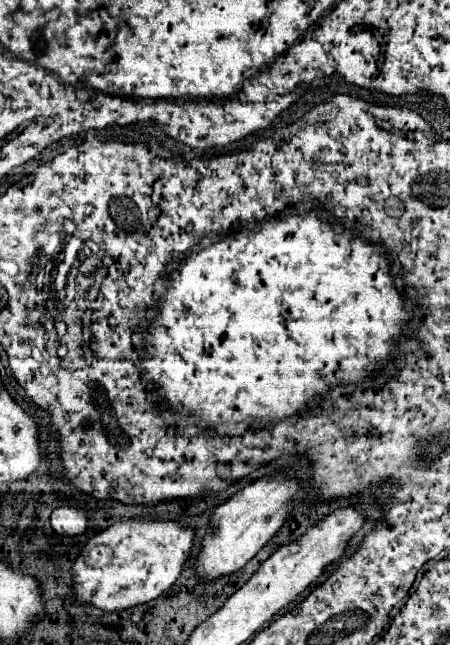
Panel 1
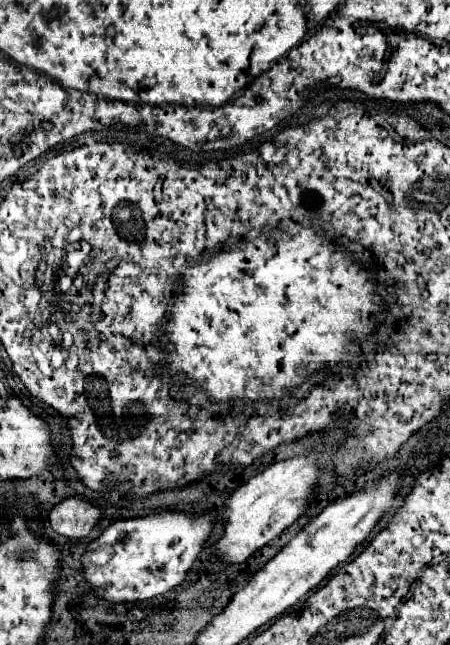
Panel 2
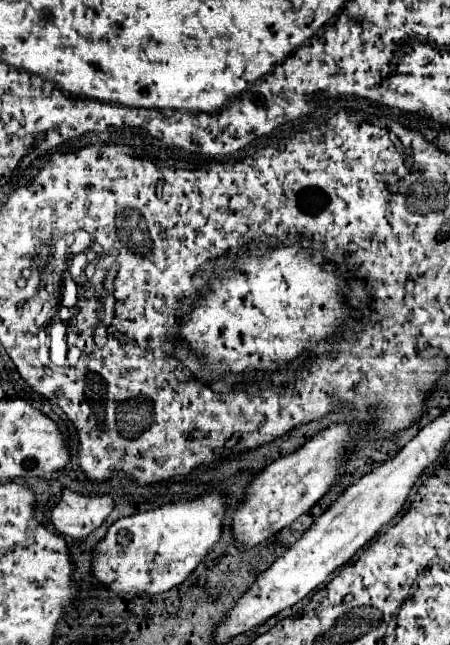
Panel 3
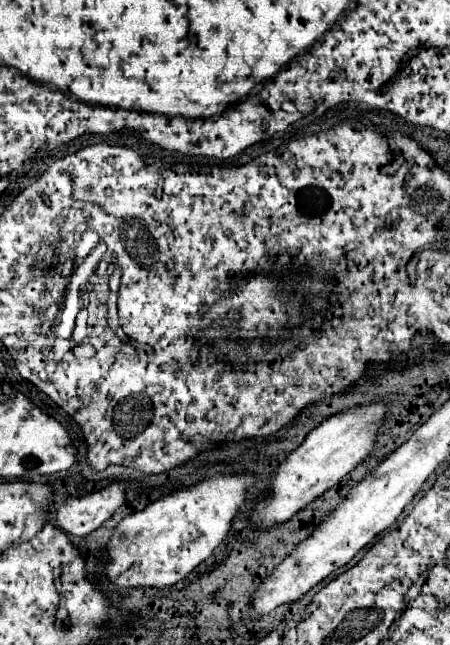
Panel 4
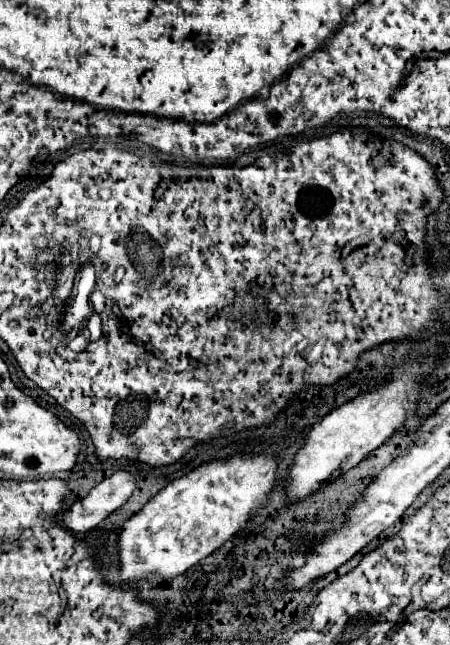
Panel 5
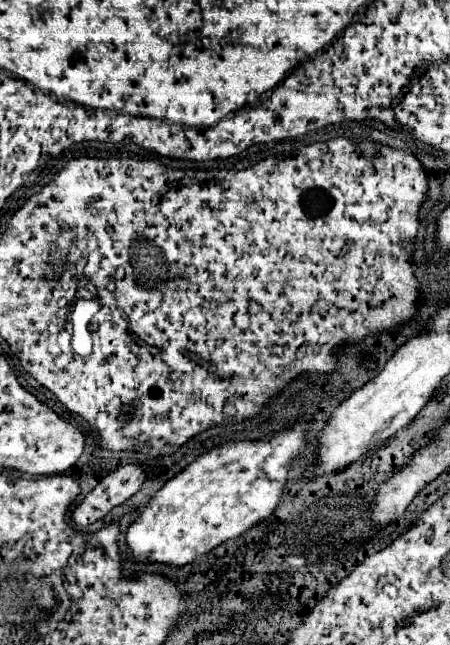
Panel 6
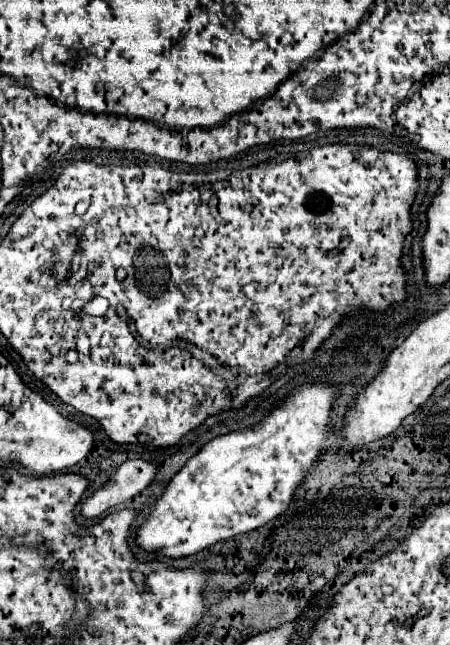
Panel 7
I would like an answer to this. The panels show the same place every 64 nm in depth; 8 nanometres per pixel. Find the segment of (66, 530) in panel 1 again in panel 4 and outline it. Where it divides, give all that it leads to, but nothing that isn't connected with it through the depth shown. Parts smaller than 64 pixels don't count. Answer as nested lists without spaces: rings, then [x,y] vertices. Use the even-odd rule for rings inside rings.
[[[112,480],[105,488],[82,497],[70,497],[58,508],[56,526],[66,534],[85,537],[108,520],[126,502],[124,480]]]

